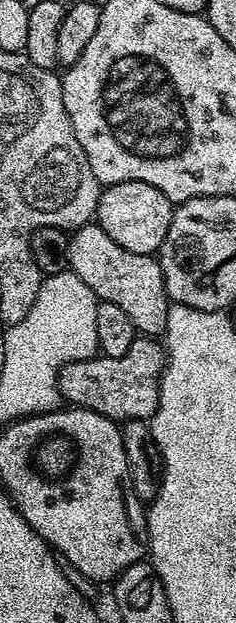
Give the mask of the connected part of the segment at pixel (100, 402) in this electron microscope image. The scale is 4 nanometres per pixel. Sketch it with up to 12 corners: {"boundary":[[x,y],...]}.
{"boundary":[[139,336],[127,356],[67,364],[69,406],[118,424],[157,411],[166,351]]}

